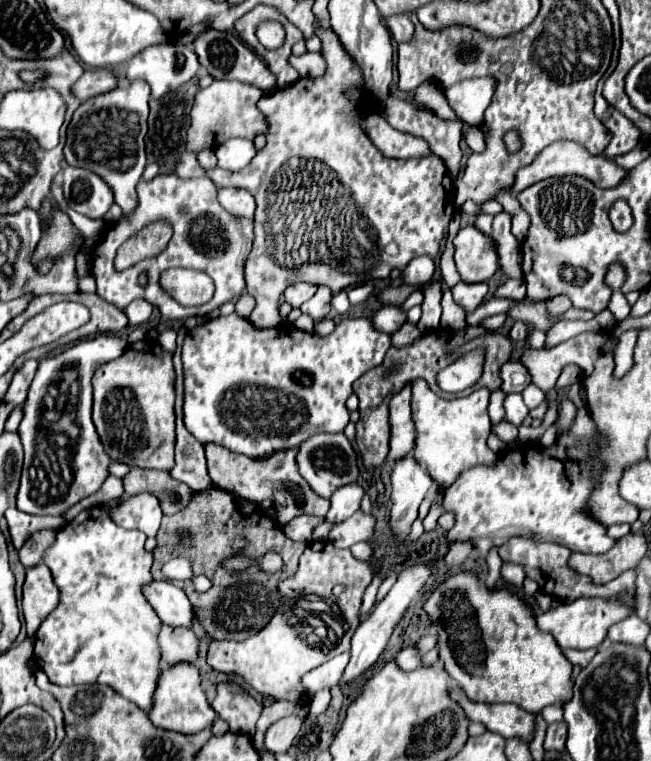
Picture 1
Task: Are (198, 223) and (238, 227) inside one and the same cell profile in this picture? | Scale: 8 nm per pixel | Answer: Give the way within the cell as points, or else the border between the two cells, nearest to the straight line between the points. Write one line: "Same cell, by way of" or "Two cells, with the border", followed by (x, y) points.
Same cell, by way of (208, 224)

